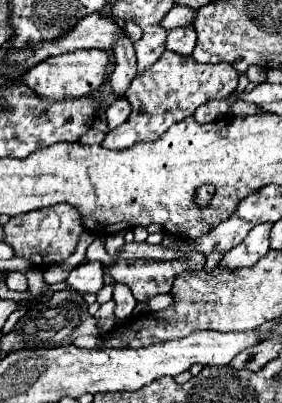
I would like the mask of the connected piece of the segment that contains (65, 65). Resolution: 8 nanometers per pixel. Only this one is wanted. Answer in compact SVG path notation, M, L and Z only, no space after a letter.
M77 49L73 53L63 53L63 55L45 59L35 69L29 69L23 81L43 97L51 97L51 99L91 95L103 85L107 65L109 65L109 55L103 49Z

